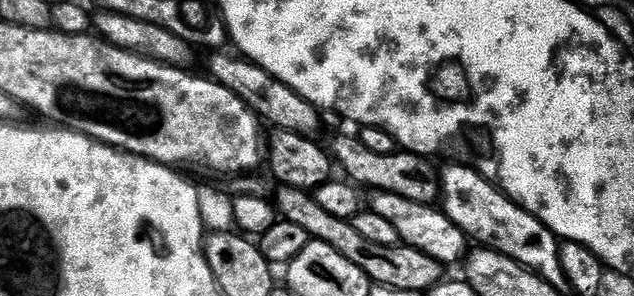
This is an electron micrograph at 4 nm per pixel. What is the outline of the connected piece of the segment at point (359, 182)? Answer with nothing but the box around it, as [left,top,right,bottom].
[332,136,442,205]

